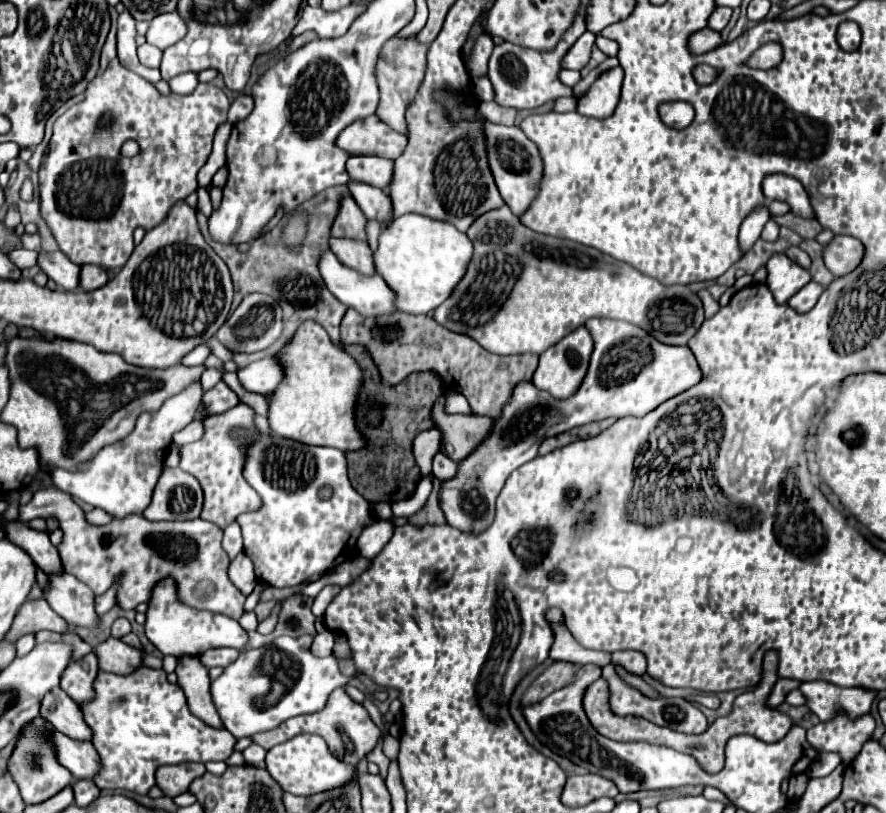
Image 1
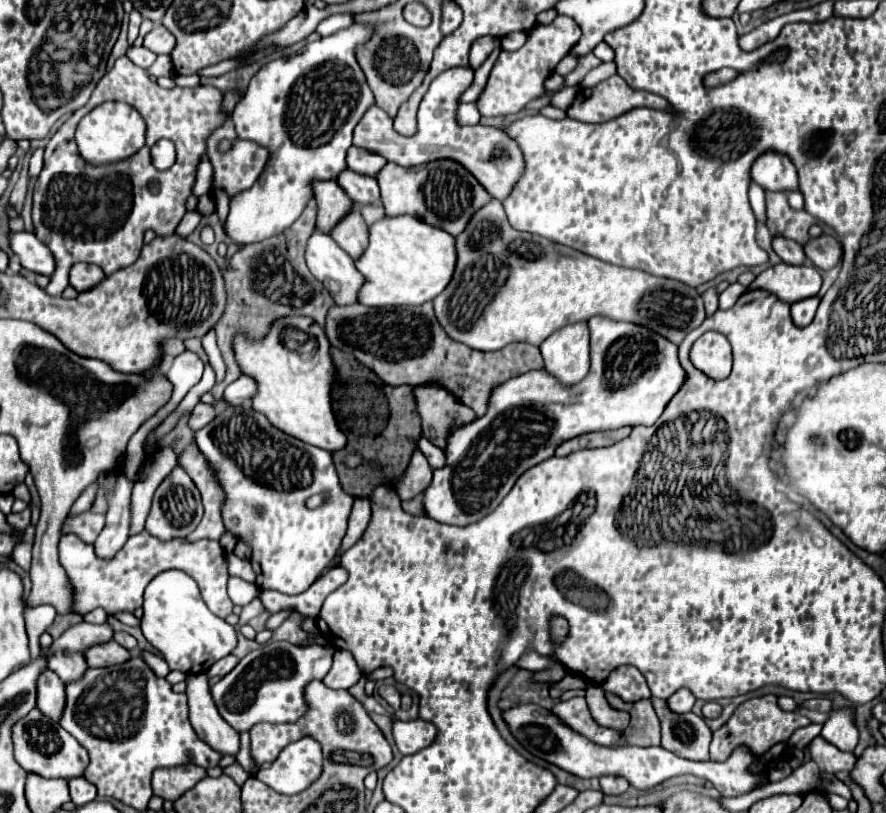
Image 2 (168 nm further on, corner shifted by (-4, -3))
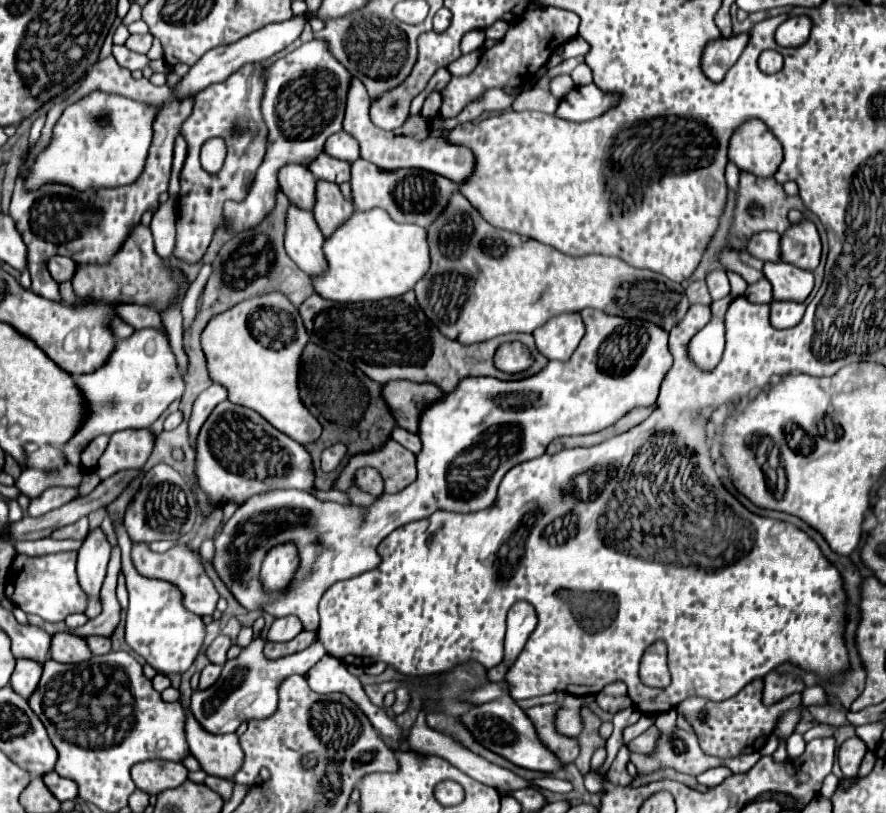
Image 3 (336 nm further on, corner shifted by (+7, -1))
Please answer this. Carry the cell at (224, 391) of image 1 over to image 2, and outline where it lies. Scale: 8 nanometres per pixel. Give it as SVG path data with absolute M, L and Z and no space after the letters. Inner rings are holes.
M196 404L194 406L194 410L190 412L190 416L188 416L188 426L192 428L192 430L198 430L198 428L204 428L212 418L214 418L216 414L214 414L214 408L210 406L210 404Z

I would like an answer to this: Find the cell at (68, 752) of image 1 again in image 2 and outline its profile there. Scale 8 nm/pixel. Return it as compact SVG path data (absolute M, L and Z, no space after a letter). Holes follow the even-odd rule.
M38 708L30 710L22 720L18 720L12 728L14 742L14 758L16 762L32 774L42 778L76 778L82 776L82 768L88 764L86 750L70 736L58 722L44 716Z

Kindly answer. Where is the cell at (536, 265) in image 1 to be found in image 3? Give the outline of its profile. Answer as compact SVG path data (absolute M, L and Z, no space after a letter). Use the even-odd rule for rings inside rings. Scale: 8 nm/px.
M455 194L451 198L445 212L427 230L427 234L431 248L431 268L415 286L417 302L443 336L461 344L477 344L509 332L533 332L555 314L579 312L583 308L597 308L605 314L623 318L649 320L651 324L657 324L659 328L669 332L677 322L685 318L689 310L689 300L681 284L671 282L657 272L633 268L619 258L595 254L573 258L533 238L499 230L485 222L483 216L471 206L471 202L463 198L463 194Z

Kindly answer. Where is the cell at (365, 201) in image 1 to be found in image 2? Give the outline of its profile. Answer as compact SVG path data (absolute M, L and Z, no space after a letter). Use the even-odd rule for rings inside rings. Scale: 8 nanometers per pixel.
M342 170L336 178L336 182L342 186L342 190L350 196L352 202L358 204L376 204L380 202L380 192L378 192L378 182L372 176L358 174L352 170Z

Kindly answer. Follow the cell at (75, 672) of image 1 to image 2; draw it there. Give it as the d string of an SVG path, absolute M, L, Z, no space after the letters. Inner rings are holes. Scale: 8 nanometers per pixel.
M56 652L56 654L50 654L46 662L48 662L48 668L62 678L62 682L76 680L88 668L84 654L80 652Z

